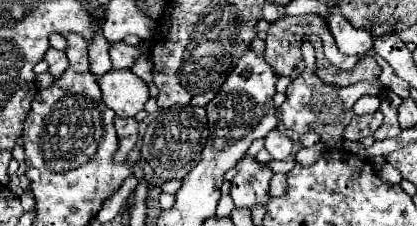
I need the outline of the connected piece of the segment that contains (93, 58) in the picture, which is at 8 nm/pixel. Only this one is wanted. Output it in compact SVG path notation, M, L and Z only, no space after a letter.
M99 30L99 38L95 38L95 42L91 42L91 46L89 46L89 68L95 76L101 76L111 70L109 46L107 46L101 30Z

